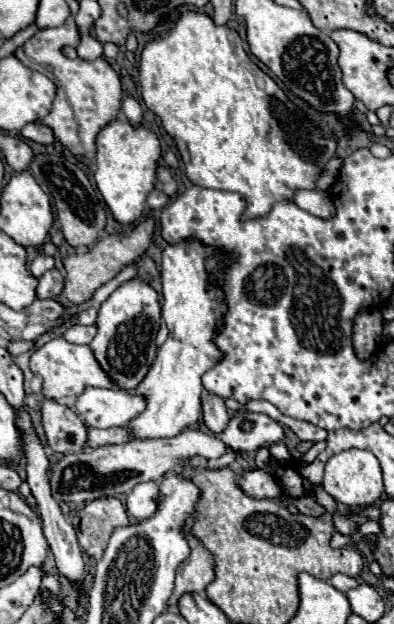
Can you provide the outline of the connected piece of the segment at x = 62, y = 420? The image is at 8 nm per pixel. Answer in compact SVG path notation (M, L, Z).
M44 398L40 412L48 446L56 454L72 454L86 448L86 426L70 408Z

